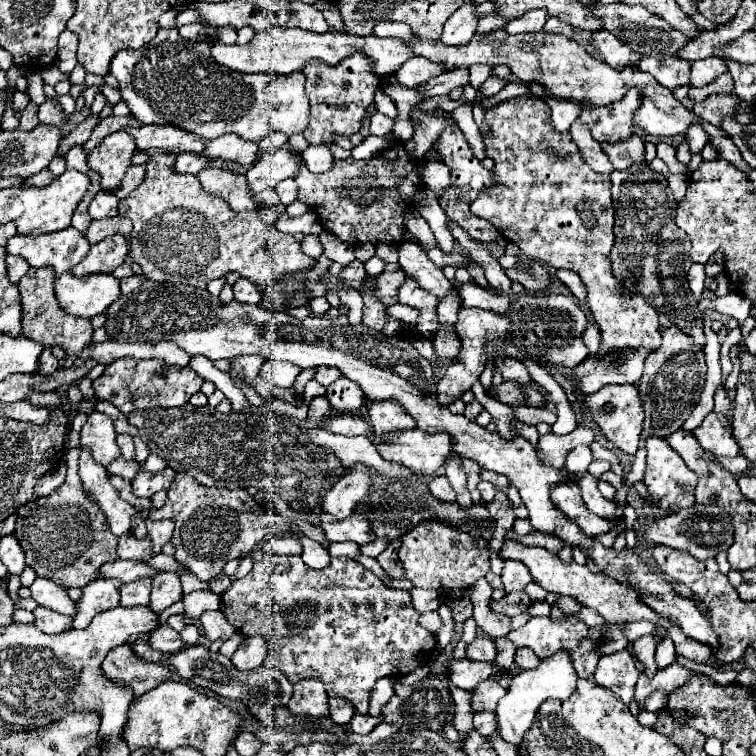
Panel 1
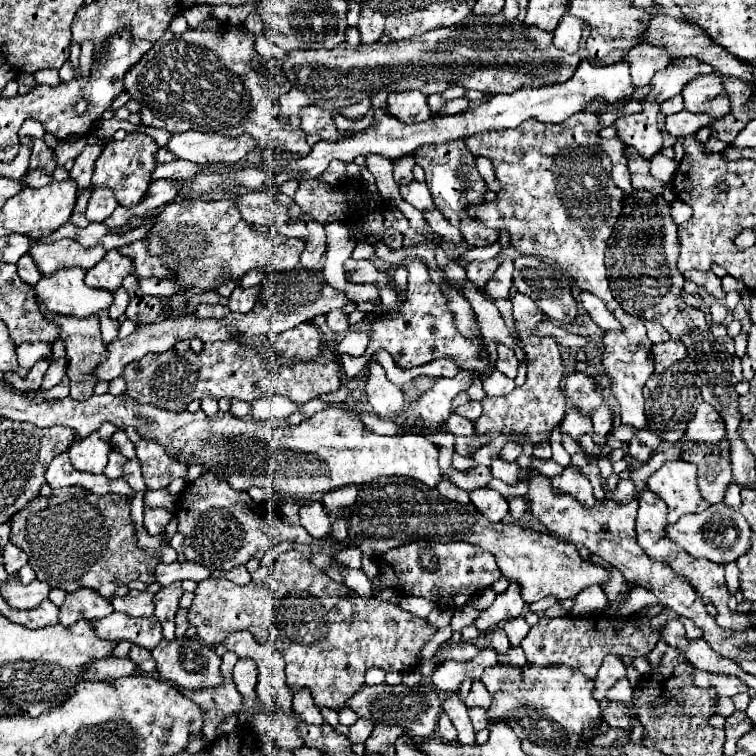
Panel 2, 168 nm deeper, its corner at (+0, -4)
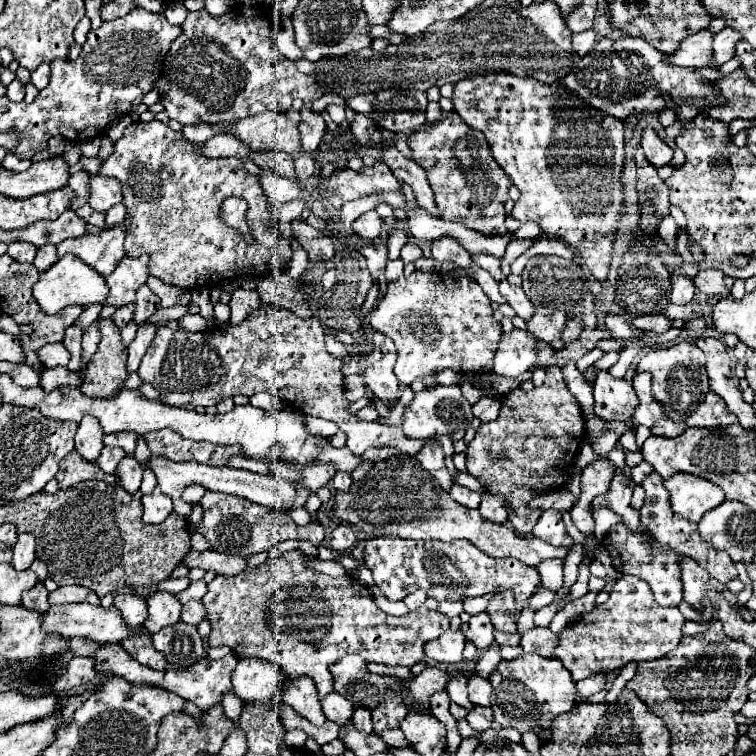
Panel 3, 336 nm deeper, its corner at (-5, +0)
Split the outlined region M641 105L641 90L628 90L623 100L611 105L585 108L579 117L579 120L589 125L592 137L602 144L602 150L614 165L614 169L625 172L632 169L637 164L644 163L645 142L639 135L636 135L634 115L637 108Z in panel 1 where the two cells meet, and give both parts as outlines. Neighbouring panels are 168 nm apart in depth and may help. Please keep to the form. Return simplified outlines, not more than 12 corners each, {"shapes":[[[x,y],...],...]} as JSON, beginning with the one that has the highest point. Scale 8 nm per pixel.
{"shapes":[[[641,90],[623,100],[585,108],[579,120],[600,144],[635,135]],[[635,134],[602,150],[615,170],[646,161],[644,140]]]}

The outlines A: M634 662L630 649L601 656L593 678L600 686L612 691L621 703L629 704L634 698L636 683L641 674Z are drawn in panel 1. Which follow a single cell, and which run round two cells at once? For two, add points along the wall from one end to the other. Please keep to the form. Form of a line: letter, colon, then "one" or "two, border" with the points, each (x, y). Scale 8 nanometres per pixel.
A: one

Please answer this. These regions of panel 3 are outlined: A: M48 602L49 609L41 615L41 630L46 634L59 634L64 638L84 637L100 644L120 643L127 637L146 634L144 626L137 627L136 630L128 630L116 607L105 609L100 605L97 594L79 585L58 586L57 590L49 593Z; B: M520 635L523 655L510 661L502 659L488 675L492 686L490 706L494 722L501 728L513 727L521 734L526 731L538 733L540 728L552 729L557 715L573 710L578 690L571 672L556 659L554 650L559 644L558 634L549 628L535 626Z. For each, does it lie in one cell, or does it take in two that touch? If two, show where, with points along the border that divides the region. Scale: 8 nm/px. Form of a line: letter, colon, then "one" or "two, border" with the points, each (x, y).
A: two, border (50, 605), (82, 601), (99, 605)
B: two, border (524, 652), (532, 651), (537, 652), (543, 657), (555, 658)

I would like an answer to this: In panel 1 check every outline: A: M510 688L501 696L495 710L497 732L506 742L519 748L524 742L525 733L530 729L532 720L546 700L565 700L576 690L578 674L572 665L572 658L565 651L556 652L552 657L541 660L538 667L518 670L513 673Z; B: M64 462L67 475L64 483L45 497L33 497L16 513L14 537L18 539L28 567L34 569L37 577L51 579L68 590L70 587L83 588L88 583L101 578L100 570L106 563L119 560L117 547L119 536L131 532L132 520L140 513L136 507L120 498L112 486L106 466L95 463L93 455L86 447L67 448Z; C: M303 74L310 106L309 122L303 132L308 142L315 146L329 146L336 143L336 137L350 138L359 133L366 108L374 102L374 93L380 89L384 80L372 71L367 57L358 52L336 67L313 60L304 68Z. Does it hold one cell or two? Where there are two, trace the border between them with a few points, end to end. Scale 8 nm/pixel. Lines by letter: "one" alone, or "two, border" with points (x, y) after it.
A: one
B: two, border (80, 448), (78, 475), (83, 489), (107, 519), (108, 529), (118, 536)
C: one

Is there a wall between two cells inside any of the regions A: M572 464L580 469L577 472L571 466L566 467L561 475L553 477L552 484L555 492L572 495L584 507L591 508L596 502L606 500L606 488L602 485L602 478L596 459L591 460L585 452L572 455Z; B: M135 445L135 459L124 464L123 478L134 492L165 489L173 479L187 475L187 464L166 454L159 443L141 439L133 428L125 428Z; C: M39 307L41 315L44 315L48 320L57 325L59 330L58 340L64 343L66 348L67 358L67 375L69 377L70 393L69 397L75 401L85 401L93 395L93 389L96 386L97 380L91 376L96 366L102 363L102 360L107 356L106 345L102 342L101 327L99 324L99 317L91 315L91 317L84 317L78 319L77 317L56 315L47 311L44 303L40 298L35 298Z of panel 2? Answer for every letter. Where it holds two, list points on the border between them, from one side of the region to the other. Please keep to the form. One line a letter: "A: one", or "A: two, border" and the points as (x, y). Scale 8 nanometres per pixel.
A: two, border (580, 471), (589, 481), (593, 496), (597, 501)
B: two, border (136, 457), (143, 481), (148, 489)
C: one

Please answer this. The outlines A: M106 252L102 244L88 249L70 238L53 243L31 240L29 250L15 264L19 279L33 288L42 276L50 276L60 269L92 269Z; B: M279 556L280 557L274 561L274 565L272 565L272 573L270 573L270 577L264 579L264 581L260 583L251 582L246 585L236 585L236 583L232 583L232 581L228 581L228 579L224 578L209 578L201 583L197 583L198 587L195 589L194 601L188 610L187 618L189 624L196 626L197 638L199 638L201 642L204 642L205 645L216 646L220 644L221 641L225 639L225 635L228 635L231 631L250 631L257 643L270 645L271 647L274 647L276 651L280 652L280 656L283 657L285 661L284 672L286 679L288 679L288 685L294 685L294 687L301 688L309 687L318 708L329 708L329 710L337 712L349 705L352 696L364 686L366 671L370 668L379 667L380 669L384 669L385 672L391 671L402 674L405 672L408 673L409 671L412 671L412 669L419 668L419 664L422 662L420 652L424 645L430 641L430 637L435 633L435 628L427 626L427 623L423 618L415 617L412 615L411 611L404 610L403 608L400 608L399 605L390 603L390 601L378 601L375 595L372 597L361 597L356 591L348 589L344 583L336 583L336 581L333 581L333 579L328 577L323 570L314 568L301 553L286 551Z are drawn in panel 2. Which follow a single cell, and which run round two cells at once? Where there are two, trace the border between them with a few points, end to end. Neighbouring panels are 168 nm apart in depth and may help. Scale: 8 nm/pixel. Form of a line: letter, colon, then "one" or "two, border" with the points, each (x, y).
A: two, border (27, 252), (35, 264), (43, 275)
B: one

